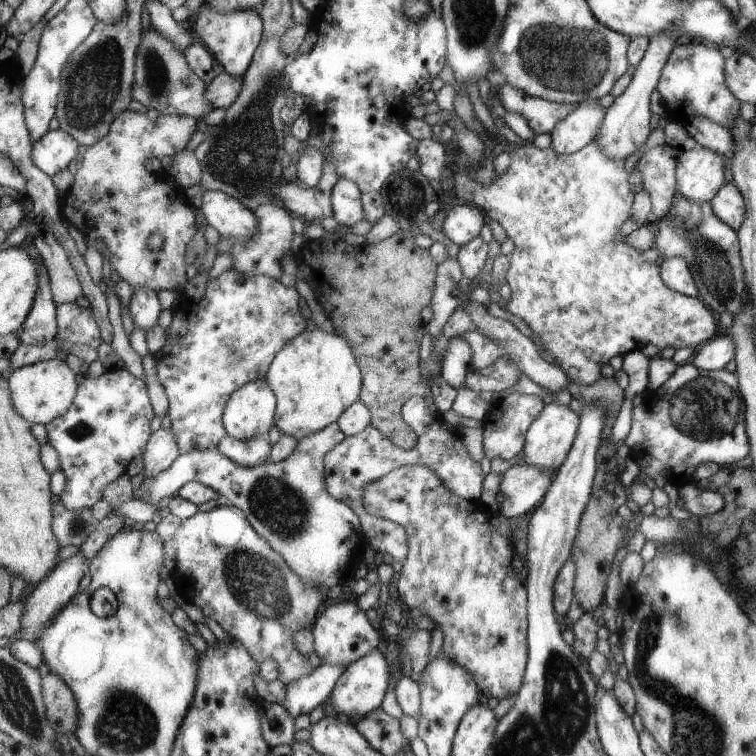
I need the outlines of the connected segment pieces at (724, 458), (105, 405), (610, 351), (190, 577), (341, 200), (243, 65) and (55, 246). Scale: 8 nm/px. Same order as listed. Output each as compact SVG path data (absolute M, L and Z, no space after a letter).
M687 361L663 382L657 390L647 391L643 402L632 410L631 430L624 439L624 445L631 450L630 456L638 460L640 473L652 480L663 476L674 488L680 489L686 484L696 484L693 476L695 470L703 463L714 462L720 467L730 467L751 452L747 438L745 413L747 404L738 388L739 376L734 376L726 369L702 371Z
M124 367L108 369L98 377L82 374L79 381L79 394L76 394L74 404L67 413L45 425L48 431L47 444L58 452L60 467L66 476L67 488L58 497L58 501L67 510L92 508L98 502L102 488L112 480L118 479L120 474L124 474L128 462L147 448L148 438L151 438L150 432L152 432L150 422L154 418L155 410L152 410L146 386L144 380L132 376Z
M591 141L584 149L578 150L570 155L559 154L558 151L551 148L540 149L536 147L534 142L517 146L516 150L509 154L512 158L508 170L505 174L494 179L490 185L483 185L475 179L463 173L456 173L453 176L453 188L455 196L464 200L464 202L472 202L472 205L478 206L488 214L492 221L497 221L502 225L508 236L514 241L514 250L509 255L510 268L506 274L506 281L511 290L510 301L506 304L506 310L510 311L515 317L521 318L532 331L537 335L533 339L539 354L552 365L558 365L567 377L582 385L590 385L598 381L601 374L602 364L606 364L609 360L617 355L624 356L631 353L632 350L641 349L647 344L655 344L660 352L667 346L674 346L680 349L683 347L696 348L696 344L711 341L712 336L716 334L716 322L714 322L713 312L710 312L698 297L688 297L687 295L679 294L676 289L670 288L663 282L661 277L661 263L659 261L646 262L642 259L643 251L636 250L629 246L626 241L620 240L622 225L632 218L633 203L637 196L634 190L630 188L628 182L630 174L626 170L624 159L611 159L599 145L597 141Z
M227 505L216 506L188 519L180 519L170 513L158 522L155 532L164 540L164 565L169 569L170 577L184 602L197 607L205 617L216 621L232 639L244 646L255 662L260 665L265 661L277 663L279 674L276 679L284 685L290 685L313 672L314 667L308 656L297 649L295 638L306 626L312 628L315 625L318 609L328 598L330 588L325 585L307 585L292 571L283 556L255 531L242 510Z
M339 179L336 182L332 190L331 204L334 212L333 218L348 228L366 218L362 204L362 192L349 179Z
M204 5L198 12L198 19L196 20L196 35L202 39L204 46L212 51L214 58L216 58L220 65L225 69L225 73L234 77L244 77L247 71L251 67L251 62L254 60L255 51L263 41L264 26L263 18L260 12L262 12L262 6L258 8L249 7L248 9L239 9L238 11L216 11L214 7L210 5Z
M46 229L42 230L34 237L34 246L49 271L54 303L57 306L63 303L75 303L83 296L82 286L67 253L54 238L54 234Z

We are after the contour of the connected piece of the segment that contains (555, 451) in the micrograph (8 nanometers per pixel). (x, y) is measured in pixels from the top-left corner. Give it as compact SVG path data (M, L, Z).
M556 399L552 404L546 404L531 429L527 431L526 445L523 449L526 455L524 460L527 464L535 465L538 469L555 476L575 443L576 428L579 428L578 414L572 412L569 406L557 404Z

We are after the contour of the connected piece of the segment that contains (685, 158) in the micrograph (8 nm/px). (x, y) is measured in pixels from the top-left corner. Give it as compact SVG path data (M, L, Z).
M696 146L680 152L675 167L675 192L688 201L710 203L728 182L728 169L715 151Z

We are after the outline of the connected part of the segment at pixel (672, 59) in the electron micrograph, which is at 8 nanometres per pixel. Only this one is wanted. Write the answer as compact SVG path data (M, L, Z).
M681 41L672 50L663 67L657 90L662 96L665 115L668 120L688 127L695 117L710 120L718 127L730 129L742 116L741 103L727 86L726 60L719 48Z

